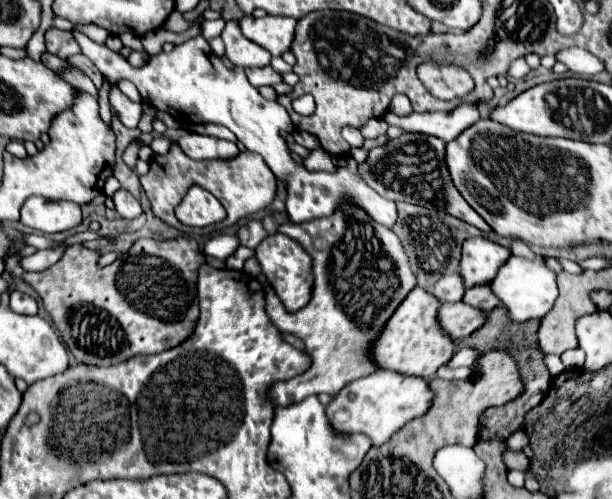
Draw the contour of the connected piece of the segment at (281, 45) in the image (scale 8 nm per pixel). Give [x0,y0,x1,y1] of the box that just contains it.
[240,16,296,56]

